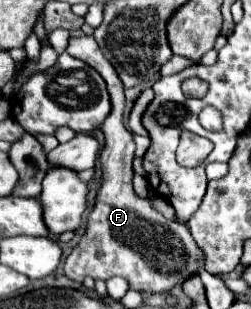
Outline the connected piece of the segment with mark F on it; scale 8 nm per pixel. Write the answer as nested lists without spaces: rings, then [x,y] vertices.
[[[93,36],[71,38],[67,54],[83,60],[103,76],[111,98],[111,112],[101,126],[105,134],[105,148],[99,158],[103,168],[103,186],[97,194],[95,210],[89,216],[85,234],[65,260],[65,276],[77,284],[83,284],[85,276],[91,276],[93,280],[109,280],[113,276],[121,276],[131,284],[133,290],[169,292],[173,286],[183,284],[185,278],[199,274],[197,256],[205,260],[205,254],[195,244],[187,226],[167,220],[161,212],[153,208],[151,198],[141,198],[133,192],[131,162],[135,156],[135,142],[133,134],[125,126],[123,84],[113,66],[101,54],[95,38]]]

